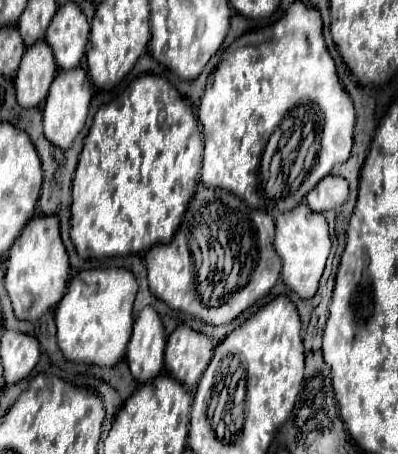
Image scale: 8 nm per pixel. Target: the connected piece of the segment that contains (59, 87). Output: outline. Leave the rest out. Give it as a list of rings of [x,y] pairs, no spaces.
[[[60,69],[50,85],[50,93],[44,105],[44,135],[60,149],[68,149],[76,135],[82,131],[88,107],[92,99],[92,83],[88,81],[86,69]]]

